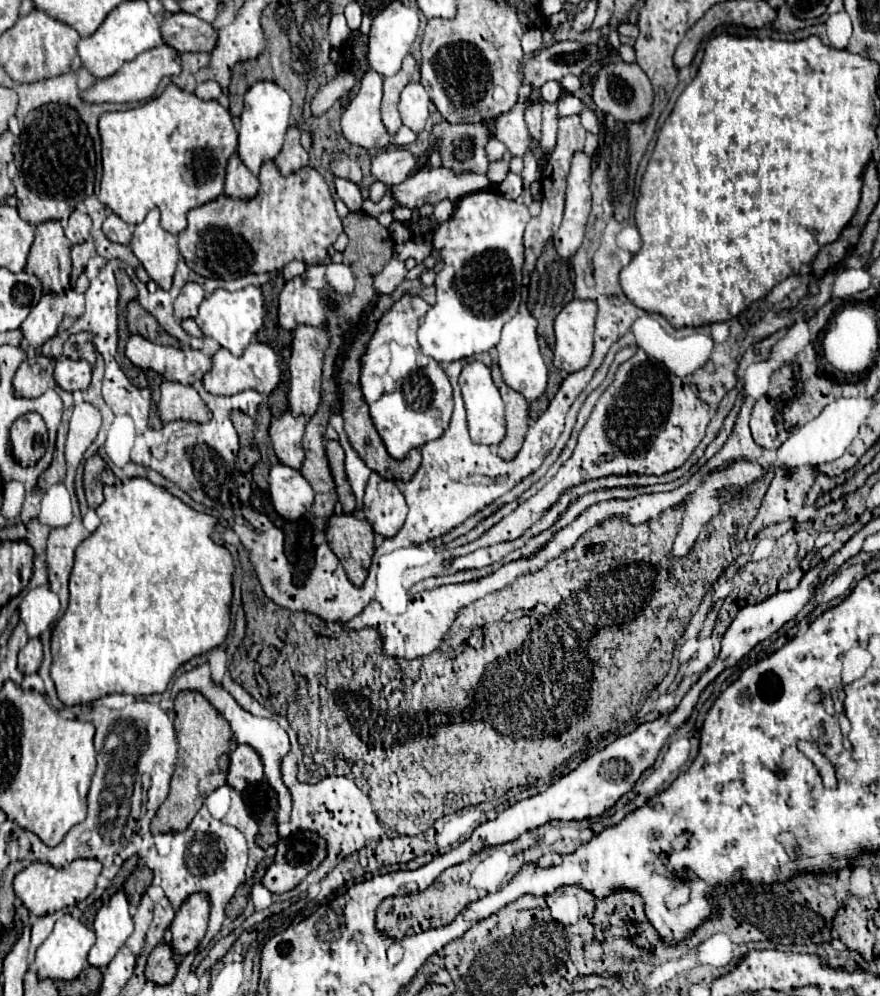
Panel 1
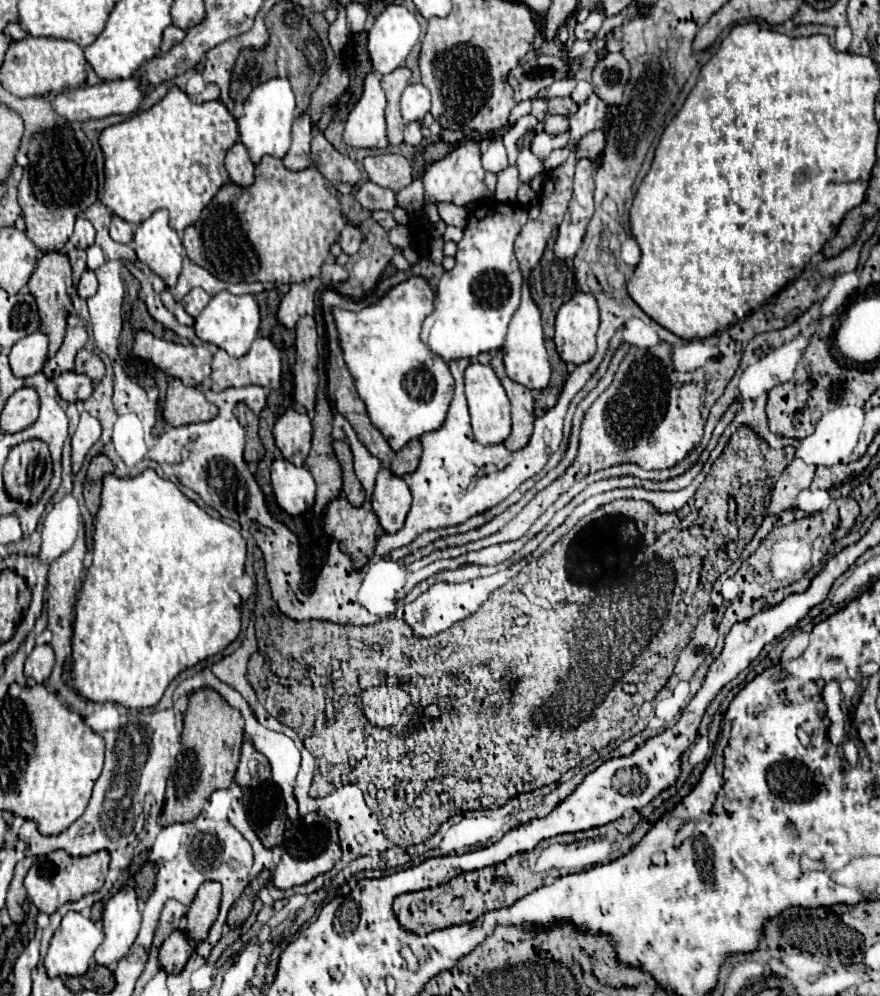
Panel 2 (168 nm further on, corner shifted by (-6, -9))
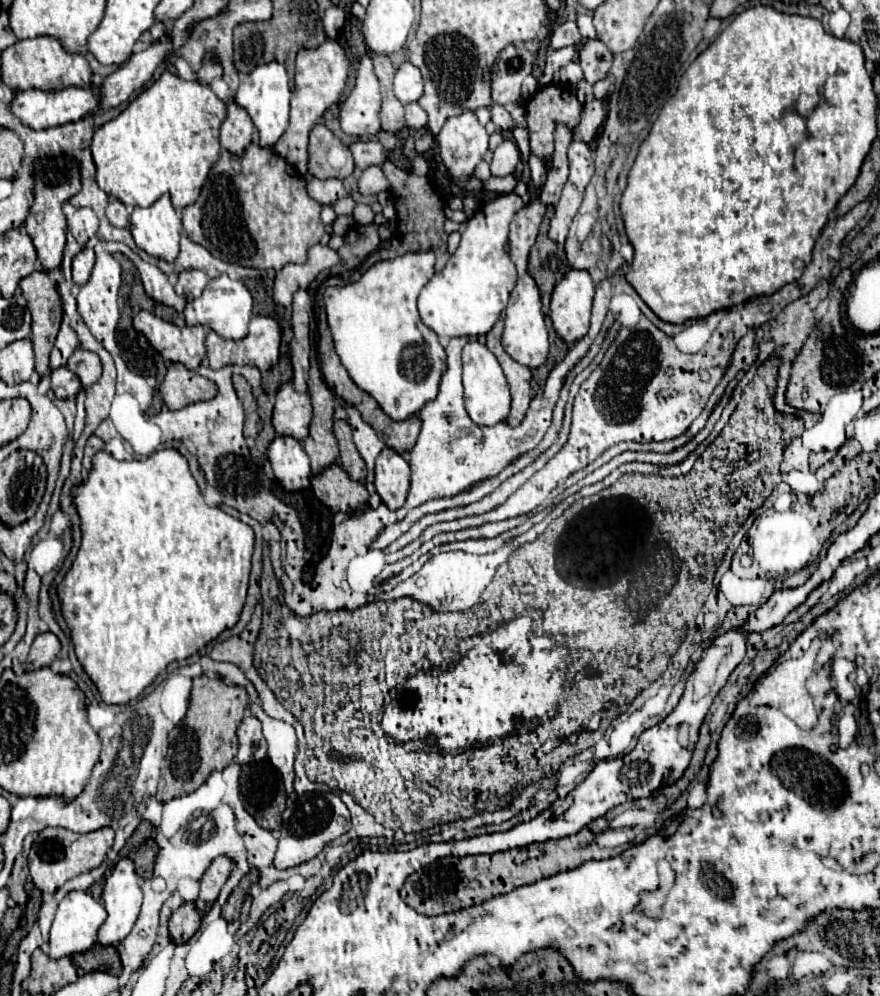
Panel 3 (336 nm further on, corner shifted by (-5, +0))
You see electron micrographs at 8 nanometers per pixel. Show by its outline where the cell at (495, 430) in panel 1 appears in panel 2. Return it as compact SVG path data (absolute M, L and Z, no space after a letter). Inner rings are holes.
M472 362L468 364L464 378L466 378L466 398L468 398L468 408L472 414L472 430L474 430L476 442L480 444L504 442L511 433L511 404L492 366Z

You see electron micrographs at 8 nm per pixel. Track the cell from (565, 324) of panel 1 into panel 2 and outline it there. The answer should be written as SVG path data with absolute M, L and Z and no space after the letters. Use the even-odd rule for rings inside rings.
M576 292L556 316L556 350L566 364L582 364L596 352L596 330L600 324L594 296Z

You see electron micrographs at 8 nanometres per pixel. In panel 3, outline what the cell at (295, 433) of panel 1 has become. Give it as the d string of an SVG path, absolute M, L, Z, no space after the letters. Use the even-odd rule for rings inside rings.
M285 383L275 395L273 427L277 435L287 435L297 441L305 441L311 423L309 395L297 395L291 383Z

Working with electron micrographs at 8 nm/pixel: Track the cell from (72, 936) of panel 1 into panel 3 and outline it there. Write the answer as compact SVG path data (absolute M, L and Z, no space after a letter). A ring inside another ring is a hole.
M71 891L65 895L65 899L59 903L57 915L51 925L49 933L49 957L61 959L75 953L85 953L91 949L91 945L97 939L97 929L103 925L107 913L101 903L97 903L89 893L85 891Z

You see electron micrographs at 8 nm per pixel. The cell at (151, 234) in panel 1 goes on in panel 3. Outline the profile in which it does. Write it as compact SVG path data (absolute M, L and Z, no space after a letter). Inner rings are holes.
M161 195L151 207L135 207L129 229L139 249L155 259L175 263L179 255L181 219L171 207L169 195Z

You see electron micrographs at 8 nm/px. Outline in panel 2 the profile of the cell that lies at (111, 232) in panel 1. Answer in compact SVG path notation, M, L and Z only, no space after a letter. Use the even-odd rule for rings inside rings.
M112 216L112 222L110 222L110 236L116 240L116 242L122 242L122 244L130 244L132 238L134 238L134 226L126 220L122 220L120 216Z

